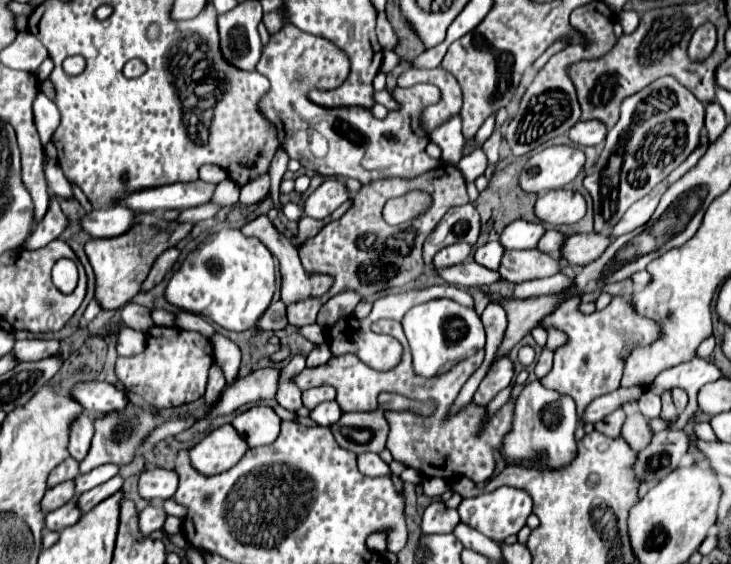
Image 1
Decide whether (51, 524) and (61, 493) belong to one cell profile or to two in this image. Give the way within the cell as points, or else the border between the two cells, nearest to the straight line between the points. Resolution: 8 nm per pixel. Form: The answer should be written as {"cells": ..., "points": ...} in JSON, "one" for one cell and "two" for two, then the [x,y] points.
{"cells":"two","points":[[45,513],[52,512],[52,510],[56,510],[56,508],[63,506],[64,504],[66,504],[66,502],[75,499]]}

